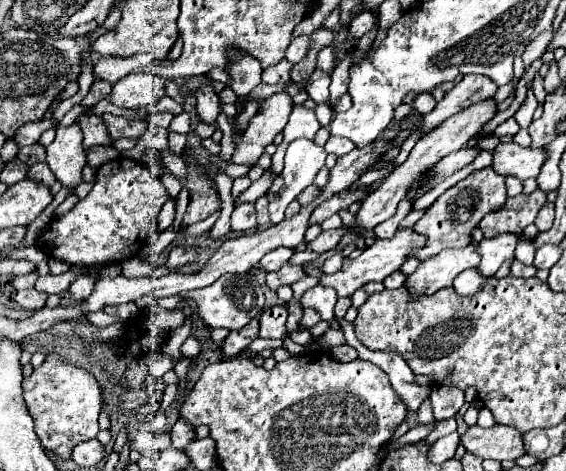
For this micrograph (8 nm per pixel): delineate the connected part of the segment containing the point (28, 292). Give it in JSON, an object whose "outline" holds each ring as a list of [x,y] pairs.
{"outline":[[[24,289],[24,291],[18,291],[16,301],[18,301],[18,305],[22,305],[24,309],[42,309],[46,297],[48,297],[46,293],[40,293],[40,291],[36,291],[36,289]]]}

